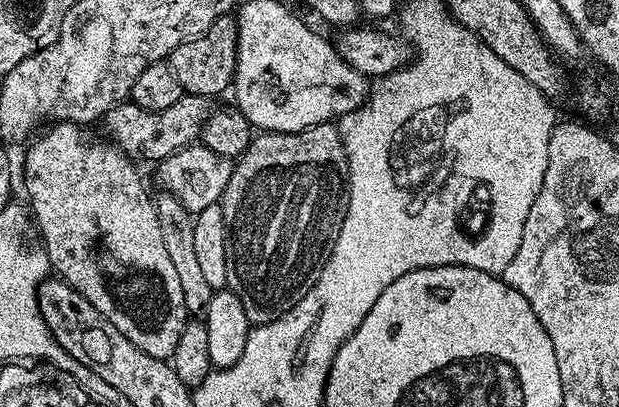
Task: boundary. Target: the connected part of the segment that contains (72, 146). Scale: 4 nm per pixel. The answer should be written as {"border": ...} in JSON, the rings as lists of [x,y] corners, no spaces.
{"border":[[[57,122],[48,125],[26,147],[23,186],[27,189],[26,201],[33,222],[39,225],[39,234],[43,237],[42,249],[47,251],[52,271],[81,292],[81,296],[85,296],[85,300],[89,300],[89,304],[93,304],[93,308],[97,308],[97,312],[101,312],[101,316],[105,316],[125,340],[133,340],[133,344],[149,356],[169,360],[189,315],[180,278],[165,249],[165,236],[161,236],[161,220],[155,211],[152,195],[147,195],[132,159],[110,141],[98,142],[83,130],[86,129],[74,122]]]}

